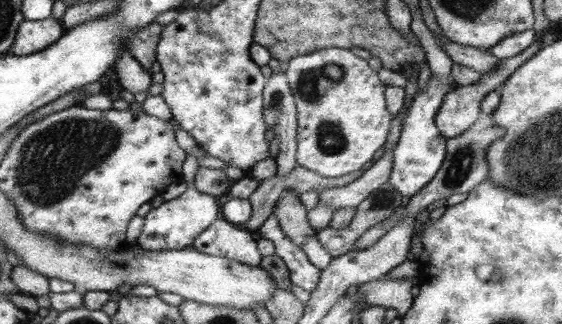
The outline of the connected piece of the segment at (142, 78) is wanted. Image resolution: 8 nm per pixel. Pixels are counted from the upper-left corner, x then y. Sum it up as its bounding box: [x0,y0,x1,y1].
[112,49,152,95]

